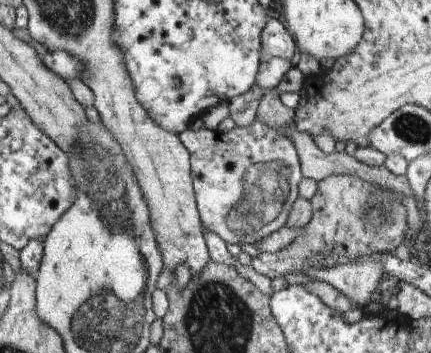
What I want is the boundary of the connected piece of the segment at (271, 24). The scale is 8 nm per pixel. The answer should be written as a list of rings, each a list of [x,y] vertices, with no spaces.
[[[269,18],[261,31],[261,47],[270,56],[285,60],[294,56],[297,46],[279,19]]]

